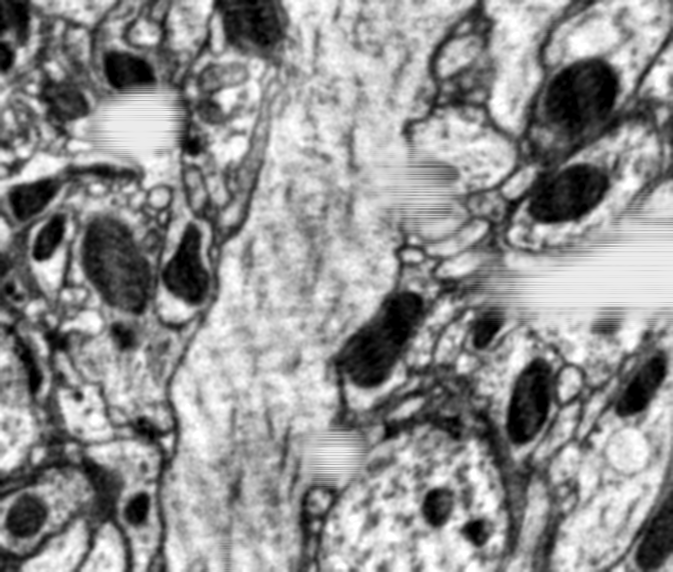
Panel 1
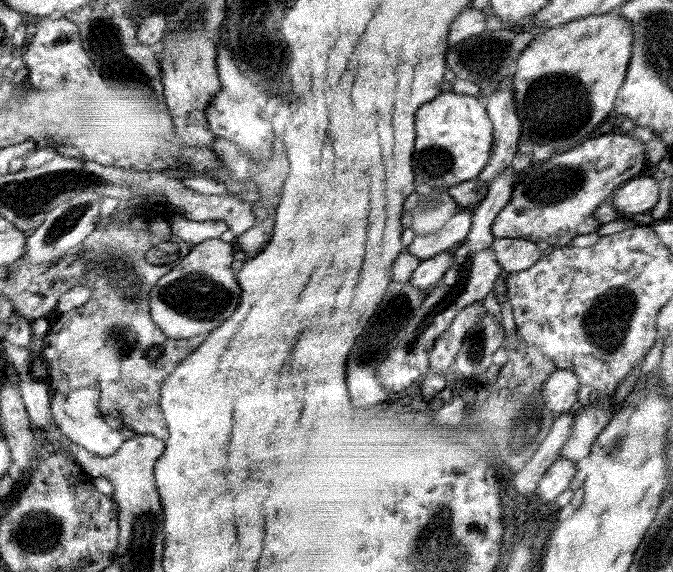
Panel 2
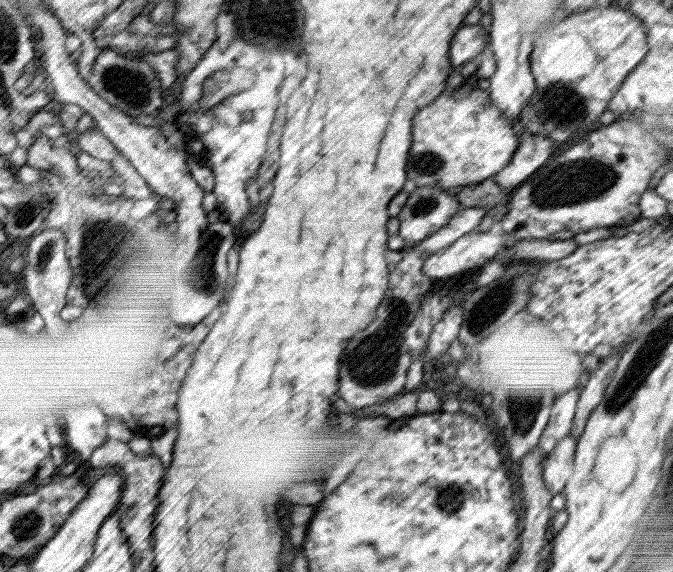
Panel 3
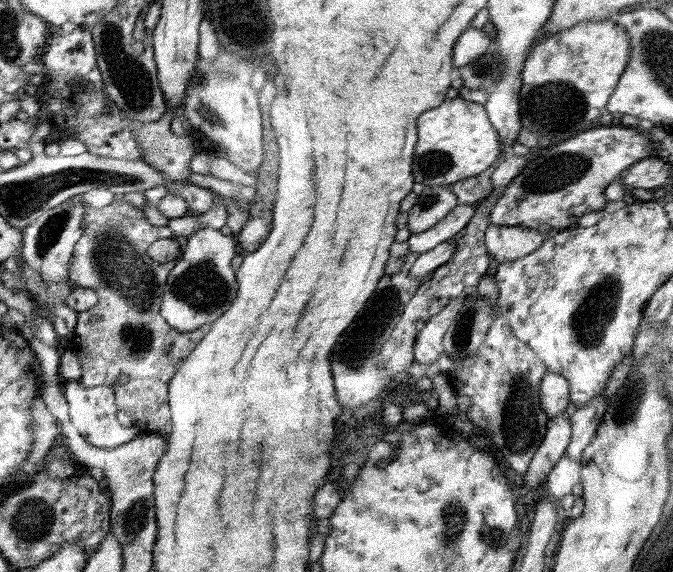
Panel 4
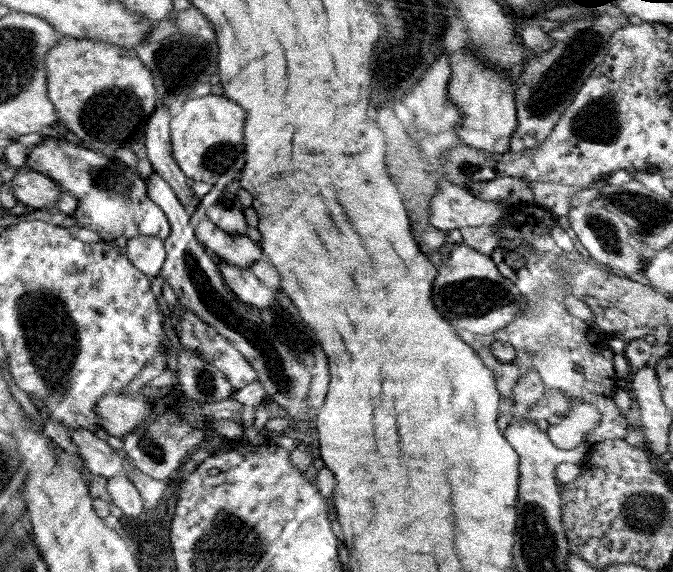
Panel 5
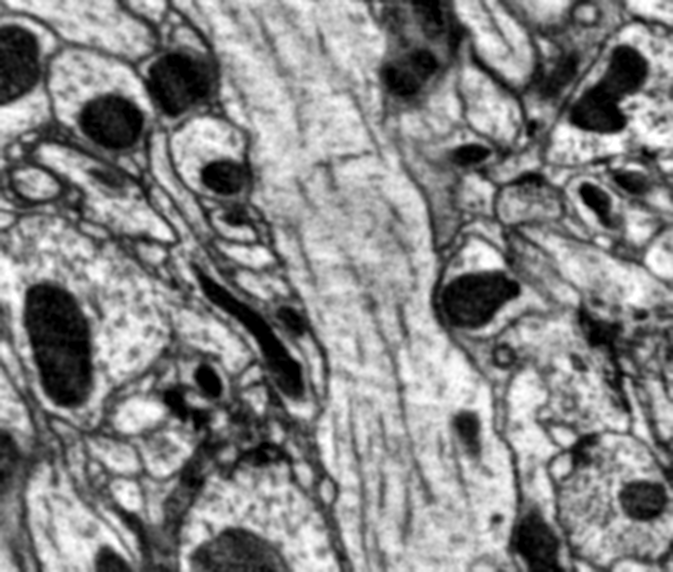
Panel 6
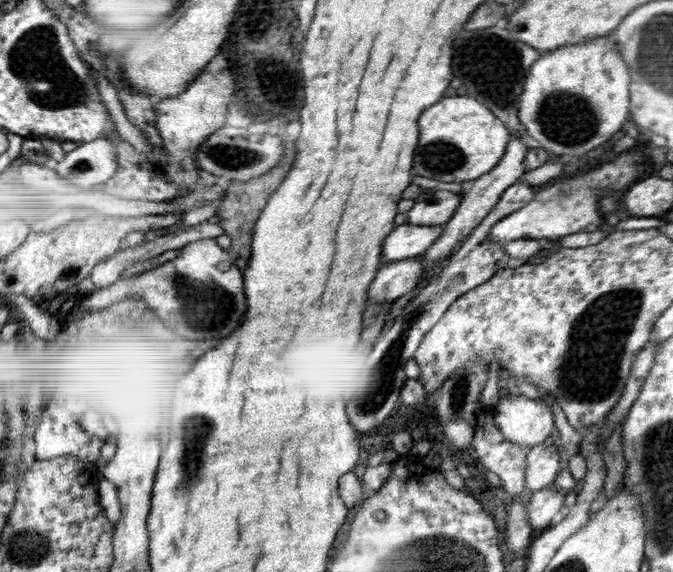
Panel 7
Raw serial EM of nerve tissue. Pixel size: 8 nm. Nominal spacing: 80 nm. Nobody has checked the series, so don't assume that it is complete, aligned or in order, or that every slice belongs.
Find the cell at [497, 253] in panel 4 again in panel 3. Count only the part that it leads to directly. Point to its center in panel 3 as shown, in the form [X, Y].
[543, 251]

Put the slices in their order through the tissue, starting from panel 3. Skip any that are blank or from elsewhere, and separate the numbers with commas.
3, 1, 4, 2, 5, 6, 7

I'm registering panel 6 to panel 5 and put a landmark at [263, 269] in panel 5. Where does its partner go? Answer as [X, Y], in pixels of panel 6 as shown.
[268, 266]

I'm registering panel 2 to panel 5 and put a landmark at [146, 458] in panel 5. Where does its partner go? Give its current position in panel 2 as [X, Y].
[528, 448]

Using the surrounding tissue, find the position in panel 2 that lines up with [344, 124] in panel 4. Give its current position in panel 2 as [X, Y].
[348, 126]

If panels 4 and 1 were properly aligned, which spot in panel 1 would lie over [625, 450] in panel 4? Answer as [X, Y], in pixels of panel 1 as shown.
[627, 441]

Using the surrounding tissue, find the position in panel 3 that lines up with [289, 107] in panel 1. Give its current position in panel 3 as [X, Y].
[305, 108]

